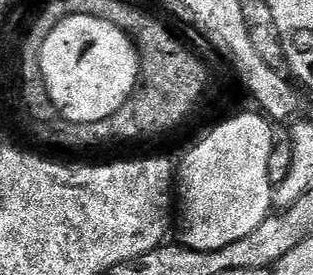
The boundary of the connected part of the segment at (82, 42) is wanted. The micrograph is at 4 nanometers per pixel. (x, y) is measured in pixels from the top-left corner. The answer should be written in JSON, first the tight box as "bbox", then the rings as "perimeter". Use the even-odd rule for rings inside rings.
{"bbox":[36,16,142,124],"perimeter":[[[74,16],[64,18],[62,22],[54,30],[52,34],[48,35],[48,40],[44,42],[42,51],[38,54],[38,63],[36,65],[37,71],[42,71],[40,76],[41,83],[48,86],[48,94],[50,101],[54,104],[54,111],[61,119],[68,124],[91,124],[92,122],[100,122],[106,120],[112,114],[116,114],[116,110],[120,110],[120,106],[124,106],[124,102],[134,92],[134,88],[138,84],[138,77],[142,71],[142,62],[138,58],[138,47],[135,46],[134,41],[130,39],[125,30],[119,28],[118,25],[108,22],[104,18],[96,18],[95,16]]]}

